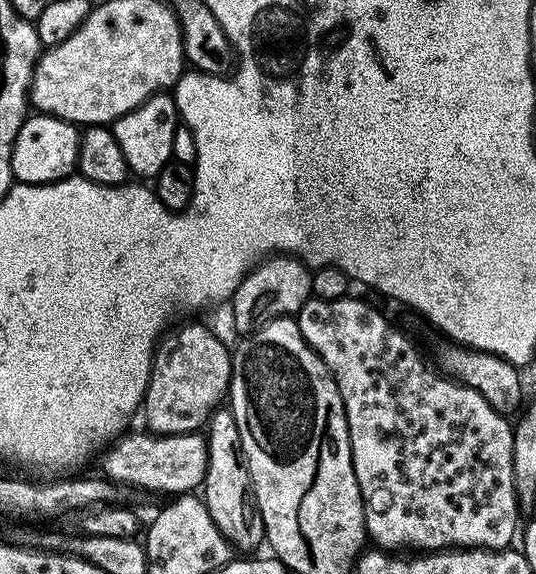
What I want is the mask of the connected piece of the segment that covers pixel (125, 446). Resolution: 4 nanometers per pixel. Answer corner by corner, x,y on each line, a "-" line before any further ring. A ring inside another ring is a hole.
201,433
158,437
126,434
104,452
104,478
126,488
139,487
145,491
158,491
165,497
180,497
200,492
205,485
209,468
209,444

